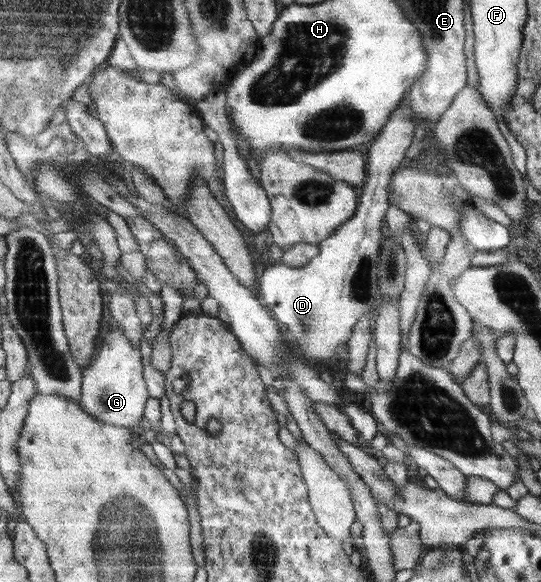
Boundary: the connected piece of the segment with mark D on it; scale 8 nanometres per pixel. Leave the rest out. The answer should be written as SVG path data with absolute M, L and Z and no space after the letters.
M407 94L407 98L403 100L403 104L401 104L398 110L393 112L393 116L390 117L389 123L385 126L385 128L382 129L381 134L379 134L379 136L373 141L368 153L366 154L367 169L370 173L366 177L364 186L362 186L357 214L354 215L349 221L346 221L344 225L339 226L332 236L329 236L325 241L322 241L319 244L320 252L318 253L318 256L313 258L306 266L291 267L284 264L274 264L272 267L266 268L263 272L263 275L259 279L259 290L257 295L258 300L260 300L260 302L262 302L263 305L273 314L275 320L278 320L278 322L282 324L281 330L284 330L284 326L286 326L286 338L288 338L292 344L295 344L297 351L303 354L304 357L306 357L306 359L308 359L308 361L310 361L313 365L315 363L320 364L320 366L328 366L328 360L335 358L335 352L340 350L340 346L344 346L344 344L349 342L354 327L356 324L358 324L358 322L360 322L360 319L365 314L375 313L377 307L383 302L383 292L381 291L381 286L379 284L379 260L381 260L381 248L384 237L382 236L382 232L380 230L382 230L382 222L384 222L387 210L389 210L391 205L389 199L389 188L391 188L391 182L393 182L394 173L398 171L398 168L400 169L400 165L403 164L404 160L406 160L406 150L412 146L412 142L414 142L414 130L417 130L416 124L414 124L414 120L412 120L412 117L414 117L414 112L412 111L410 116L407 118L404 116L404 107L409 107L408 102L409 97Z

